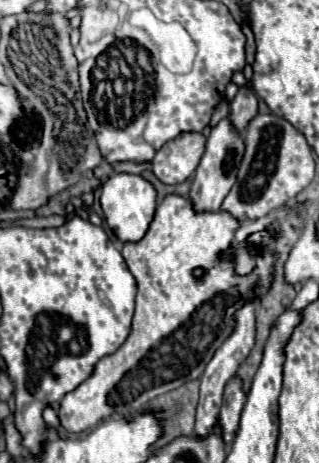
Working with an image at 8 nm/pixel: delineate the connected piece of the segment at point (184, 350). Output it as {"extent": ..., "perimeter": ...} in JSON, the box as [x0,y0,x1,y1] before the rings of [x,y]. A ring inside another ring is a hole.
{"extent":[59,195,277,433],"perimeter":[[[167,195],[163,203],[157,207],[155,219],[147,235],[139,243],[123,245],[121,255],[137,281],[137,307],[133,315],[133,331],[113,355],[107,355],[97,363],[89,379],[85,379],[75,391],[63,397],[59,419],[67,431],[71,433],[89,431],[107,417],[137,411],[147,401],[203,375],[215,351],[231,337],[231,331],[235,329],[235,311],[239,311],[243,303],[267,295],[273,283],[273,265],[277,261],[275,245],[259,247],[255,255],[257,257],[255,269],[243,277],[235,273],[233,257],[221,257],[227,249],[233,247],[233,237],[239,227],[241,221],[227,211],[199,213],[195,211],[193,201],[189,197]],[[195,269],[203,269],[203,275],[195,277],[193,273]]]}

